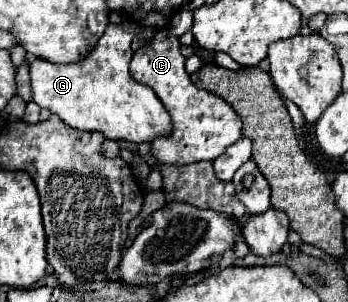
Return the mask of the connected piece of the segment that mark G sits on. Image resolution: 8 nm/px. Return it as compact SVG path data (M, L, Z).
M109 22L103 36L97 40L95 48L87 52L87 58L81 58L73 64L55 64L43 58L33 58L29 62L29 78L31 78L31 90L33 90L33 102L37 102L41 108L51 110L51 114L57 114L65 124L79 130L99 130L111 140L129 140L129 142L151 142L155 136L165 136L171 130L171 118L157 94L145 86L135 82L129 76L129 62L133 56L131 40L135 36L137 24L113 24Z

